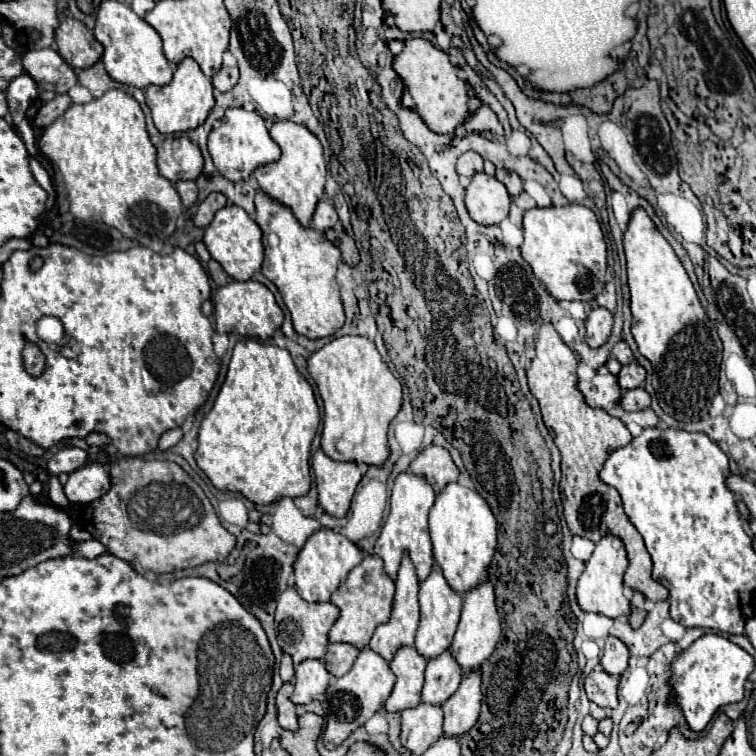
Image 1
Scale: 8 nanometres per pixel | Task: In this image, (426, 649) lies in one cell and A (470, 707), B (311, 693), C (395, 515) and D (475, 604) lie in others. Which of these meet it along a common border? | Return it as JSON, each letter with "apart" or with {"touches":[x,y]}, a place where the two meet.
{"A":"apart","B":"apart","C":{"touches":[429,574]},"D":{"touches":[457,623]}}

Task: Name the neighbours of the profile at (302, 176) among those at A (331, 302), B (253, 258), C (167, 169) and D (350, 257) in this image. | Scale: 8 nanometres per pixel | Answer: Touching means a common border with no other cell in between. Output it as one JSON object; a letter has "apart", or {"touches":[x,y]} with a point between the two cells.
{"A":{"touches":[287,207]},"B":"apart","C":"apart","D":"apart"}

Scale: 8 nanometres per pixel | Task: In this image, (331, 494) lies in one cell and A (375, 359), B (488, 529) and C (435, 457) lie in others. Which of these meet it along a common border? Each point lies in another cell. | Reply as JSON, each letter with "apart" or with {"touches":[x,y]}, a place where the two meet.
{"A":{"touches":[337,460]},"B":"apart","C":"apart"}

